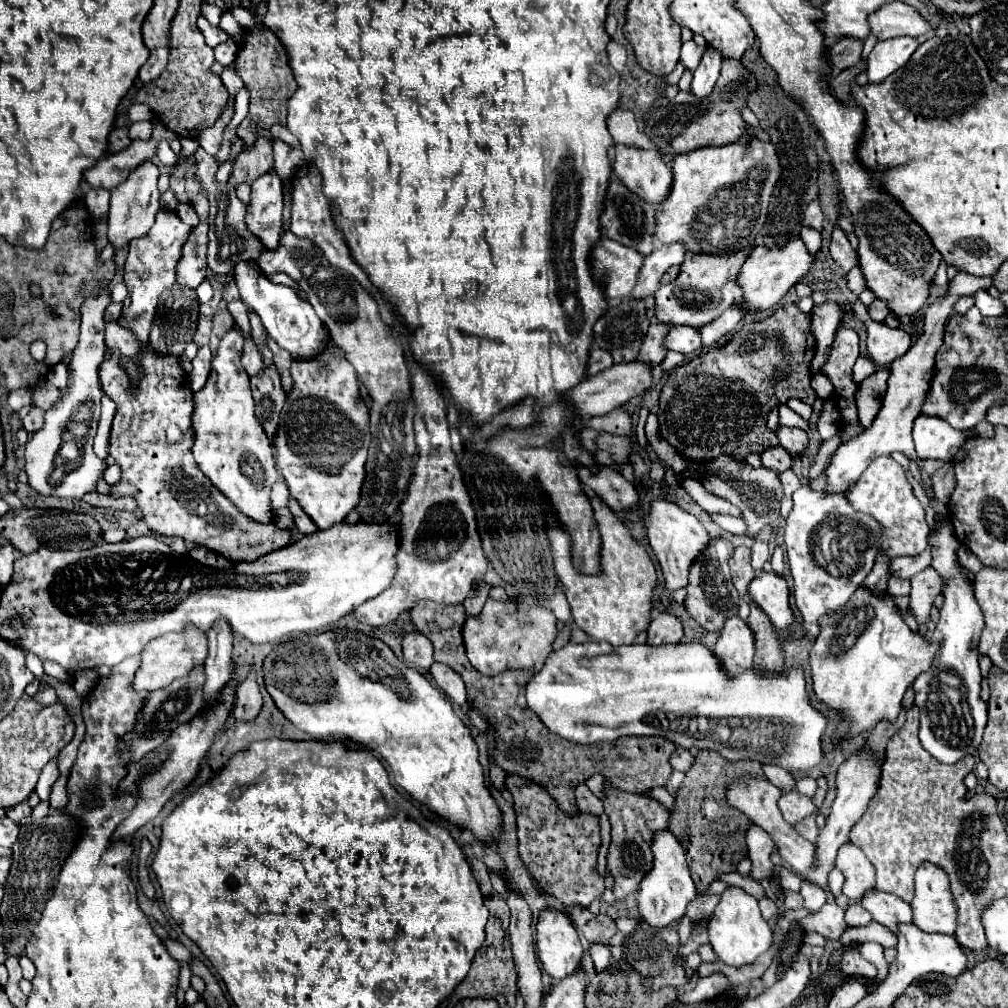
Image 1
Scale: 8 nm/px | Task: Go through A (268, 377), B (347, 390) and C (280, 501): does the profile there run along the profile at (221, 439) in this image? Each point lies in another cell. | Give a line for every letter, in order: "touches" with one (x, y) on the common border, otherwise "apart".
A: touches (254, 412)
B: touches (274, 459)
C: touches (270, 494)

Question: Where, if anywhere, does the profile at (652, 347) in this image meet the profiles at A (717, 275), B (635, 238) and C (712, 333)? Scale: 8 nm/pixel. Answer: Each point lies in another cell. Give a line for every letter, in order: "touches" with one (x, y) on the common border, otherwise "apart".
A: touches (662, 323)
B: apart
C: apart

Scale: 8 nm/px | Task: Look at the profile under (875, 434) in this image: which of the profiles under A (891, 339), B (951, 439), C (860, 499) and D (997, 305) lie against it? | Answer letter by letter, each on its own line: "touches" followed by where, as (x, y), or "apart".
A: touches (899, 356)
B: touches (912, 438)
C: touches (868, 466)
D: touches (978, 289)

